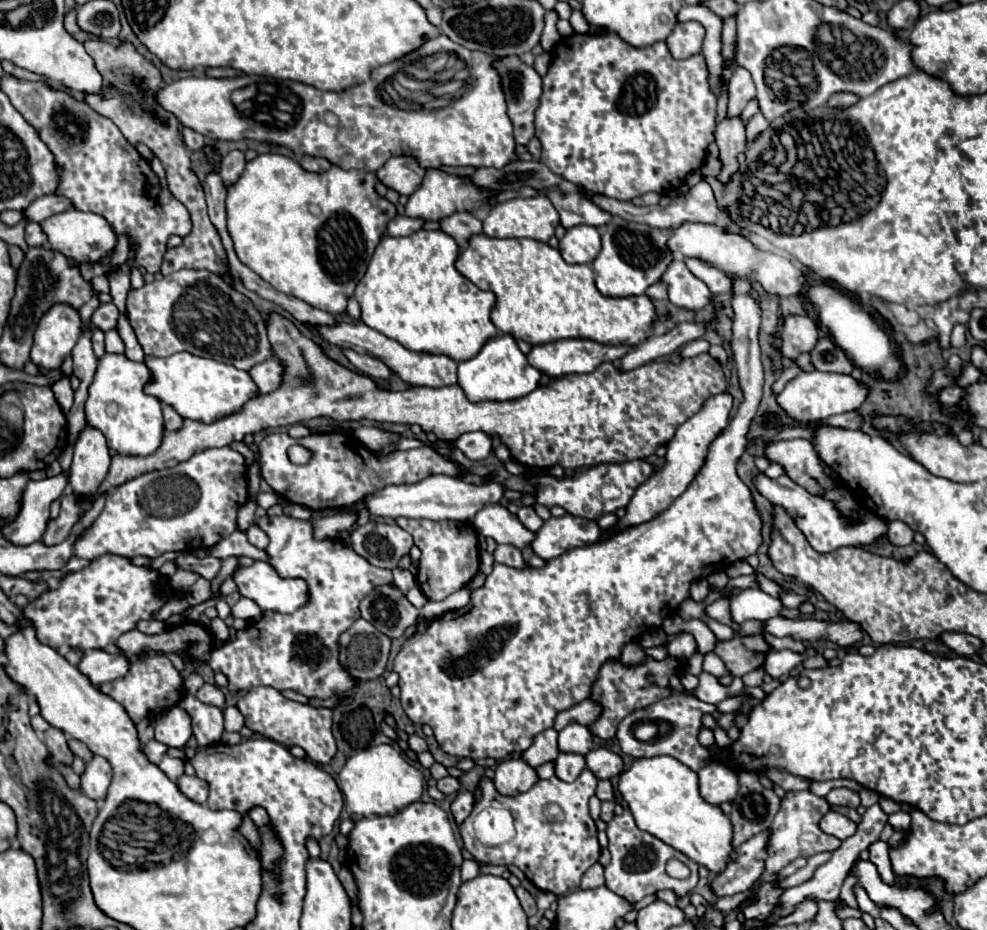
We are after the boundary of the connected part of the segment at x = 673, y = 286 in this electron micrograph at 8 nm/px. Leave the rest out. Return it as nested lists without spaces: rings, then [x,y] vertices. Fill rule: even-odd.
[[[675,259],[673,265],[665,271],[665,277],[661,279],[669,285],[669,299],[677,307],[687,309],[701,309],[711,301],[711,291],[703,281],[699,281],[683,261]]]

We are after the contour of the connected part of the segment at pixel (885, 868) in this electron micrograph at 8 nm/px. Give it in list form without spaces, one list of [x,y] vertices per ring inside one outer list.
[[[883,841],[873,843],[873,845],[869,847],[869,861],[877,867],[879,877],[881,877],[883,883],[895,885],[895,875],[893,875],[893,871],[891,871],[891,863],[889,863],[887,851],[889,851],[889,845],[887,845],[887,843],[883,843]]]

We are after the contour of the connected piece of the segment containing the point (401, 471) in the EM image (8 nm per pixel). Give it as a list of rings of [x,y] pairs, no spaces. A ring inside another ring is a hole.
[[[271,431],[259,441],[257,447],[259,447],[261,475],[273,487],[273,491],[281,495],[285,501],[303,505],[311,511],[349,505],[387,485],[411,485],[423,481],[431,473],[447,471],[447,475],[457,475],[459,479],[465,475],[459,463],[439,455],[431,447],[391,451],[387,455],[379,455],[361,445],[361,441],[357,441],[351,433],[339,433],[339,431],[313,433],[303,439],[293,439],[287,435],[287,431]],[[295,443],[301,443],[315,453],[307,465],[293,465],[289,461],[287,449]]]

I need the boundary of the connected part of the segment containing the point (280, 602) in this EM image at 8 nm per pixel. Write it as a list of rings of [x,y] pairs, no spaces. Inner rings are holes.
[[[255,561],[251,567],[235,567],[233,581],[239,595],[253,599],[261,609],[293,613],[307,601],[305,581],[281,579],[265,561]]]

